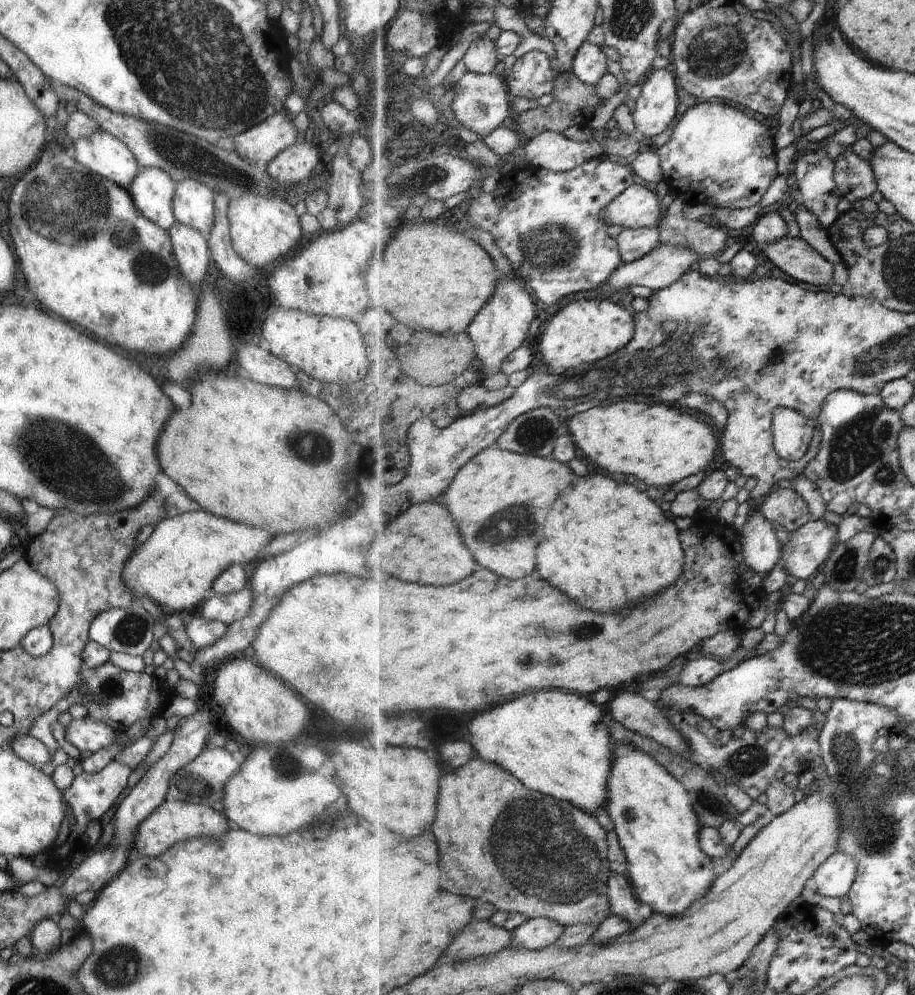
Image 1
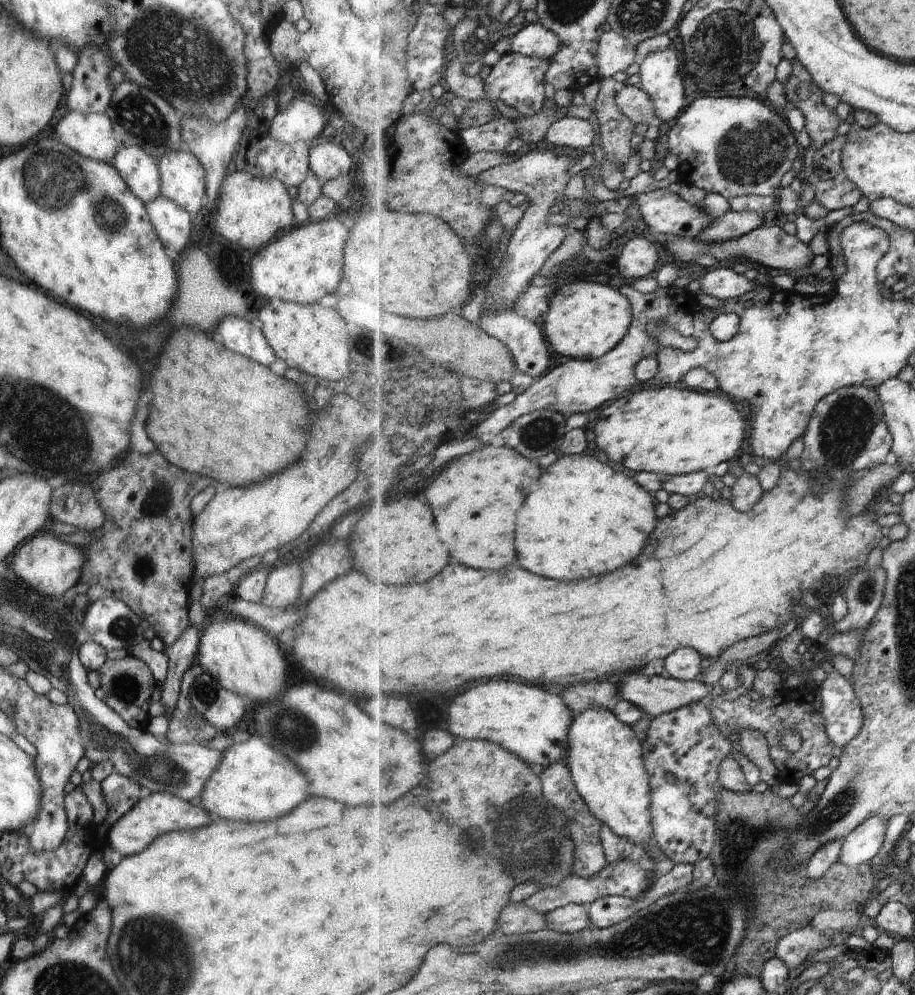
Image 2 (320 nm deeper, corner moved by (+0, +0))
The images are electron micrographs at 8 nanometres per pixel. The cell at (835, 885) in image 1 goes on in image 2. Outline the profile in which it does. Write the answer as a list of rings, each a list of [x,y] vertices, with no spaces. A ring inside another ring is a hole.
[[[874,816],[843,840],[840,860],[850,868],[872,863],[882,852],[887,840],[888,822],[884,816]]]

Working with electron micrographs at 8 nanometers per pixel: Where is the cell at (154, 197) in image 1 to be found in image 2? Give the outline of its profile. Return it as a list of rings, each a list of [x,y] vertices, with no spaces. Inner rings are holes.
[[[119,143],[109,163],[120,173],[130,192],[144,204],[161,195],[159,164],[140,146],[124,146]]]

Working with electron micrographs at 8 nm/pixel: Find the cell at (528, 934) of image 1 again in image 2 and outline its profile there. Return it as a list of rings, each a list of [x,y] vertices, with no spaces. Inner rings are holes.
[[[572,903],[547,914],[548,929],[563,933],[577,933],[595,926],[586,905]]]

